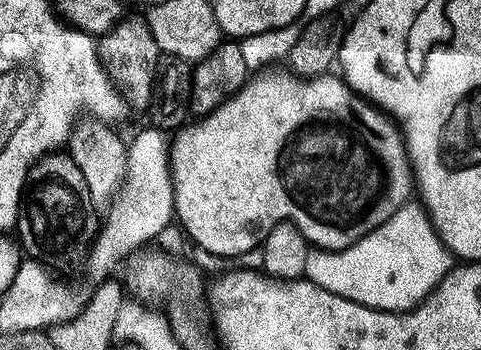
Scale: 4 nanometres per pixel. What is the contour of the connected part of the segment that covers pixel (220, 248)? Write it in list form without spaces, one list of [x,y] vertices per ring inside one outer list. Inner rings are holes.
[[[269,68],[256,76],[250,77],[244,88],[233,94],[222,106],[210,114],[198,117],[176,131],[169,151],[169,170],[173,174],[173,206],[175,218],[181,229],[190,239],[193,238],[209,254],[222,254],[225,258],[233,258],[236,254],[245,254],[248,250],[257,250],[259,243],[273,226],[280,222],[293,222],[310,247],[319,250],[342,250],[355,244],[363,236],[367,236],[379,224],[391,220],[399,208],[410,201],[415,194],[413,163],[409,160],[409,151],[405,145],[402,127],[380,106],[375,106],[360,94],[353,93],[345,79],[332,73],[321,74],[318,78],[300,78],[288,68]],[[302,146],[301,170],[305,175],[297,179],[297,170],[289,166],[285,170],[285,158],[293,162],[297,158],[297,149]]]

